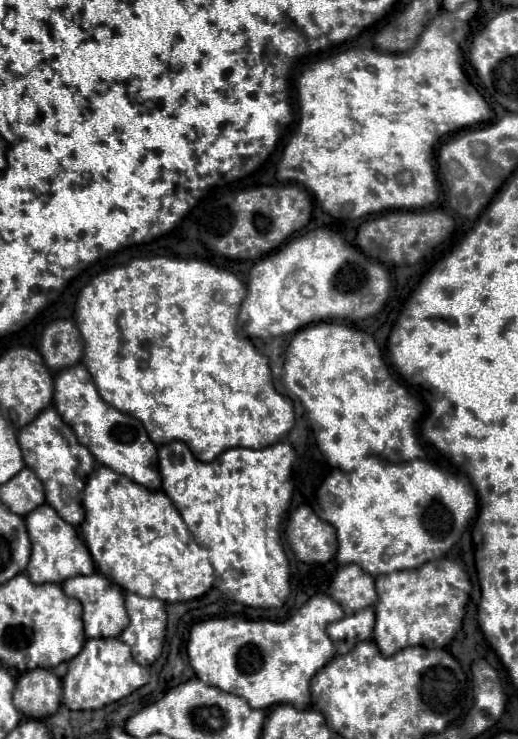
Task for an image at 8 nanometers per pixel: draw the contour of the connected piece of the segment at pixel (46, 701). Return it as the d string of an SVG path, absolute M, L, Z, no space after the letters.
M45 668L25 672L17 680L13 704L21 714L35 720L55 714L61 704L61 678Z

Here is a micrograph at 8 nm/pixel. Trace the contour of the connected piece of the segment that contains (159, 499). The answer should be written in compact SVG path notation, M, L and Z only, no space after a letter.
M95 464L95 468L93 468L91 476L87 478L85 488L81 492L81 504L85 508L85 520L81 524L81 536L83 536L83 540L85 540L85 544L87 544L89 552L91 552L91 558L95 562L97 570L123 588L124 599L125 594L131 592L131 594L139 594L139 596L153 596L153 598L159 598L163 602L187 602L187 600L193 600L193 598L199 598L199 596L207 594L213 588L215 574L213 574L213 566L207 560L207 552L201 546L197 546L197 542L193 542L193 536L189 534L189 530L187 530L181 514L177 512L177 508L173 506L173 502L169 500L169 496L163 490L149 490L149 488L145 488L145 486L141 486L141 484L137 484L137 482L133 482L133 480L117 474L117 472L113 472L111 468L107 468L103 464Z

